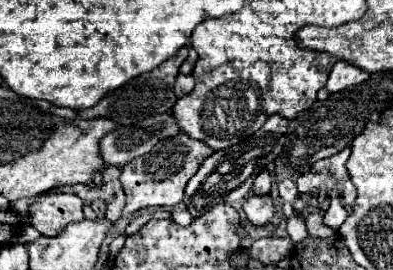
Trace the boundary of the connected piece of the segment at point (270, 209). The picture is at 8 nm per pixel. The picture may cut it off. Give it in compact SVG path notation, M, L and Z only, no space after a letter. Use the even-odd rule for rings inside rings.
M251 196L245 200L243 204L243 212L247 216L247 220L253 226L263 226L267 224L273 214L275 214L275 206L273 206L273 198L271 196Z

